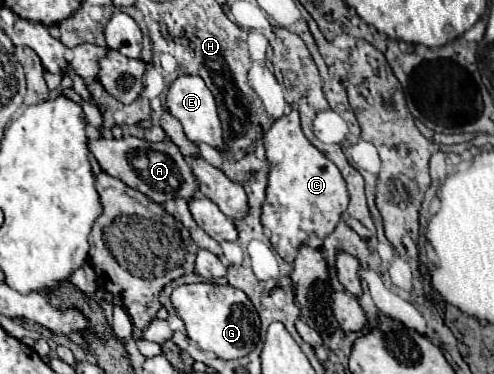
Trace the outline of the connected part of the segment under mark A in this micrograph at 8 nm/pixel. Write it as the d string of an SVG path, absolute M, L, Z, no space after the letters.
M100 137L94 141L88 141L88 145L94 157L98 159L100 167L108 175L124 181L128 187L144 193L148 199L156 201L158 205L176 197L182 197L186 201L196 197L198 181L174 143L150 143L138 137L122 137L122 139Z

